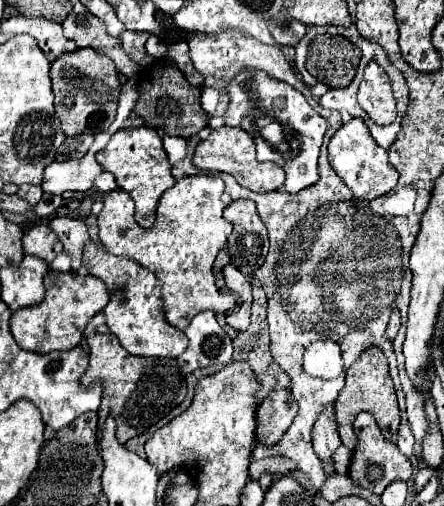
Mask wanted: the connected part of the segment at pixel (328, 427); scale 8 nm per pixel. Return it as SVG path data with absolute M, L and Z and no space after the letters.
M334 405L322 407L314 429L312 429L312 443L316 455L324 461L330 463L332 453L340 447L340 437L338 437L338 425L336 425L336 413Z

